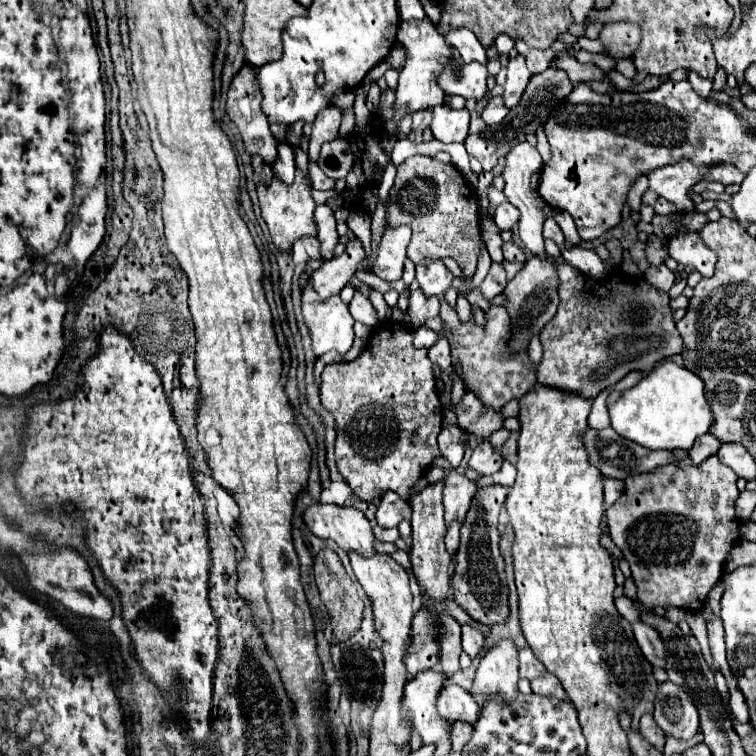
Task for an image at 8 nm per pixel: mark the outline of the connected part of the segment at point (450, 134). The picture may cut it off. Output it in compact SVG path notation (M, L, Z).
M447 104L433 108L433 122L431 132L437 140L449 142L463 142L467 138L469 128L469 112L467 110L453 110Z

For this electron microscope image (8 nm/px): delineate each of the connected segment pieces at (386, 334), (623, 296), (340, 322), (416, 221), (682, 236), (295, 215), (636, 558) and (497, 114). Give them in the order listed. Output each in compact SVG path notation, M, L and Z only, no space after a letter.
M385 320L371 330L365 350L353 362L329 364L321 374L321 402L337 420L337 468L345 482L365 502L381 498L387 490L397 492L409 500L411 488L427 472L433 460L441 454L437 448L437 434L441 432L443 406L435 388L435 374L431 374L427 350L413 346L411 326L395 320Z
M609 240L613 274L609 280L597 282L579 274L573 266L559 266L559 310L555 318L541 330L543 358L537 370L537 384L555 386L595 398L603 388L617 384L625 374L637 370L649 374L663 358L683 352L673 312L669 310L669 294L657 292L647 280L625 282L619 272L621 244Z
M307 266L307 286L303 288L303 318L311 330L313 352L317 356L329 350L339 350L343 354L353 344L355 320L349 312L349 306L339 296L331 296L327 300L317 296L311 282L311 272L311 266Z
M431 156L407 158L401 166L397 166L387 208L389 226L397 228L407 224L413 230L409 260L421 264L427 258L453 258L463 276L471 278L475 274L481 252L477 194L453 164L443 164Z
M691 230L677 232L669 236L667 246L669 246L669 256L675 258L679 264L693 266L703 276L713 276L717 256L711 248L705 246L699 232L691 232Z
M297 170L295 180L291 184L285 184L279 178L273 178L271 184L265 184L265 182L257 184L261 216L269 228L269 234L271 234L275 246L281 252L291 250L293 242L301 236L315 236L315 222L313 222L315 200L311 198L311 180L307 176L309 176L307 172Z
M717 456L693 466L689 460L655 468L647 474L629 476L623 496L605 510L609 536L623 550L637 584L637 596L647 608L667 608L669 604L683 610L701 610L709 590L719 582L727 554L739 542L739 520L735 516L735 500L739 496L737 476L719 462Z
M495 96L487 102L481 116L487 124L493 124L493 122L501 122L507 116L507 112L509 112L509 108L503 104L503 96Z

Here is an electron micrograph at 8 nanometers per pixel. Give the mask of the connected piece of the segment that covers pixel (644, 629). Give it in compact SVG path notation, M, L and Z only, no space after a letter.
M643 622L633 624L633 632L635 632L635 640L643 652L643 656L653 664L653 666L665 666L667 664L667 652L665 652L665 644L661 634Z

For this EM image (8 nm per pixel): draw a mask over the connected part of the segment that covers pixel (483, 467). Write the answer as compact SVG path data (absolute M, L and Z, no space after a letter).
M479 442L473 450L473 456L469 460L469 466L477 470L479 474L495 474L503 464L503 458L497 448L491 446L491 442Z

